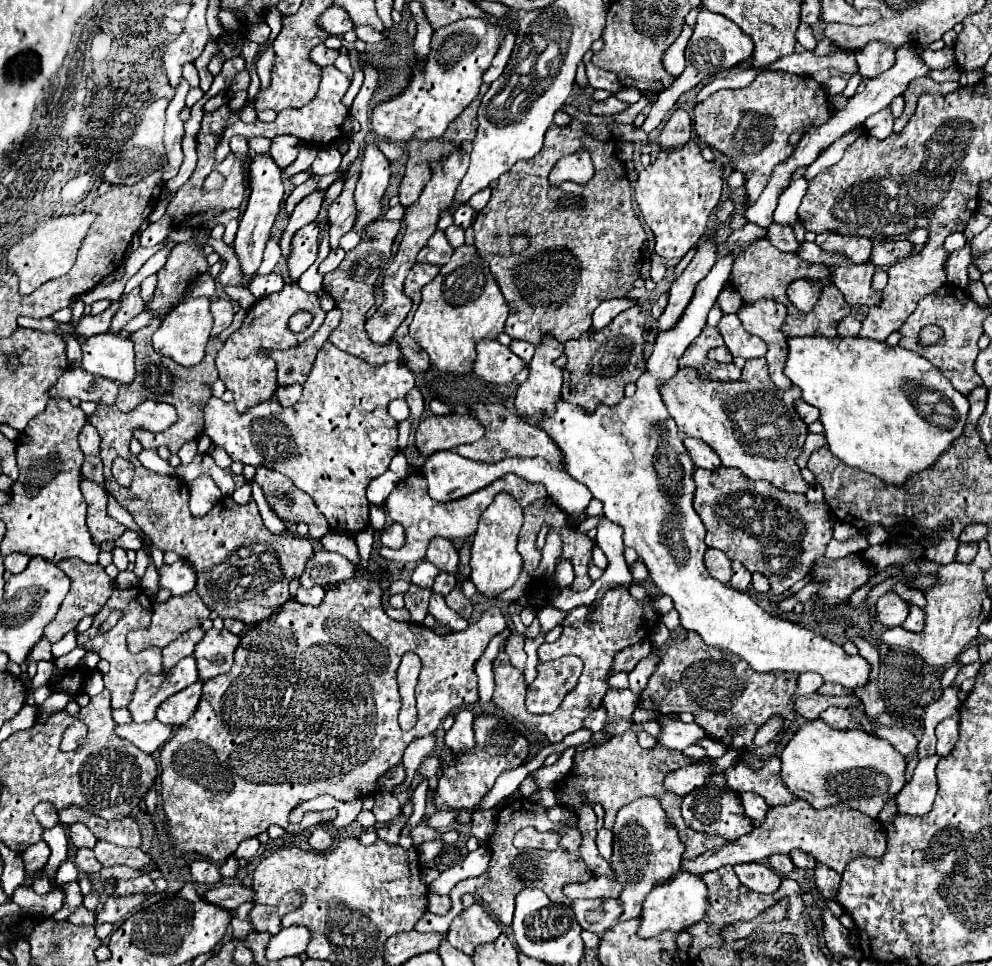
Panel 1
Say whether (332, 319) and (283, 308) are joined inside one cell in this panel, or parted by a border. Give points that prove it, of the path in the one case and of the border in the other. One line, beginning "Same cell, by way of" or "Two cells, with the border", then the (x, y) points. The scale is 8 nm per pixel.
Two cells, with the border (273, 351), (293, 349), (306, 339), (312, 337), (322, 326), (326, 312)

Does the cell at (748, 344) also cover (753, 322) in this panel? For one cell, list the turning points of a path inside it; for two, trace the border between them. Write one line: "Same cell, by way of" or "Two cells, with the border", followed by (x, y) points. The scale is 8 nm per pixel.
Two cells, with the border (736, 315), (740, 318), (744, 329), (748, 333), (760, 337), (767, 345), (765, 357)

